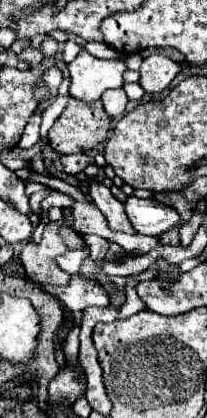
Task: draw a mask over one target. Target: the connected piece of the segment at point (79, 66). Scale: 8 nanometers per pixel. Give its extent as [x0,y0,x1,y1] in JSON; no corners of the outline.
[69,50,127,102]

